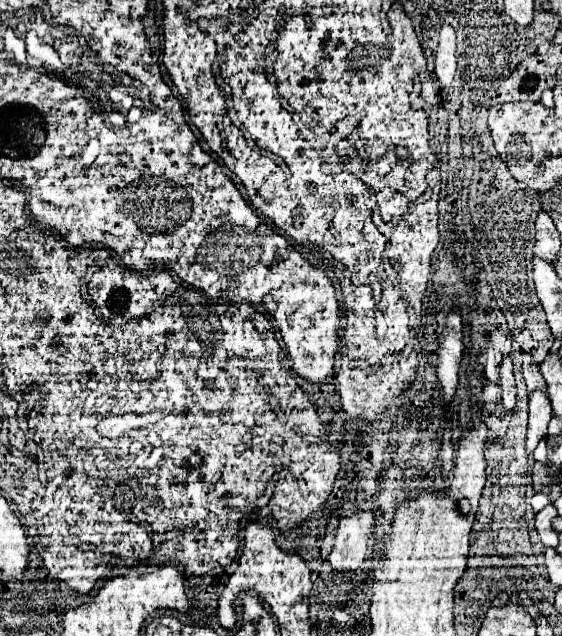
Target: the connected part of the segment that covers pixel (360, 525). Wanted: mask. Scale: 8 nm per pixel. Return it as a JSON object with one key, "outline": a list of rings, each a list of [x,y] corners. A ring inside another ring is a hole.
{"outline":[[[357,511],[343,517],[337,527],[335,543],[329,553],[329,563],[337,571],[359,569],[367,557],[367,539],[375,525],[371,511]]]}

